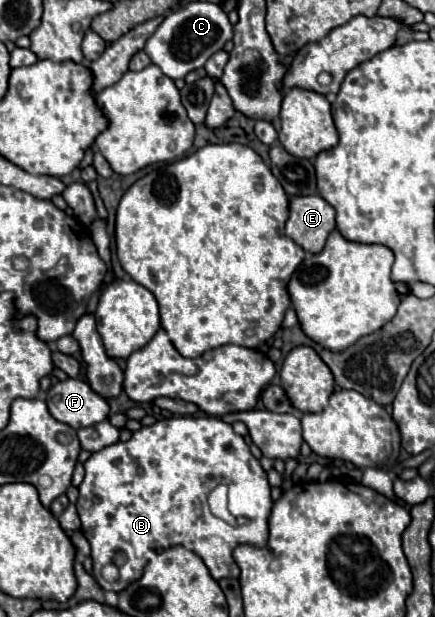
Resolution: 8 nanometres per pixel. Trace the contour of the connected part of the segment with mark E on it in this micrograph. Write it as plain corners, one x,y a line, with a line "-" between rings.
320,196
290,198
286,234
306,252
318,254
326,244
326,236
336,228
334,216
334,208

